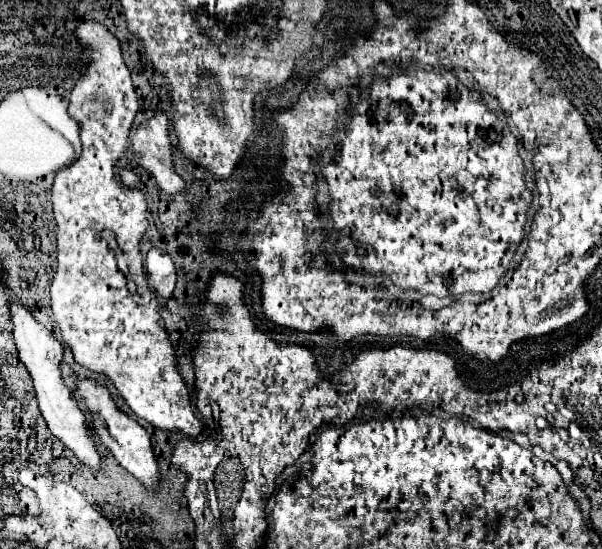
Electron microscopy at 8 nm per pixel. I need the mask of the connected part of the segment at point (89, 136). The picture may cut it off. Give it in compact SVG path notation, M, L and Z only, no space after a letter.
M83 21L73 31L77 43L89 51L85 73L75 81L69 97L69 115L79 123L83 153L69 167L63 167L53 181L53 217L57 223L57 271L51 283L51 311L61 329L63 343L73 351L79 365L103 373L117 387L131 411L159 429L179 429L197 437L203 429L191 411L191 397L185 381L175 367L175 353L159 315L157 297L149 291L143 275L139 239L147 229L147 199L141 189L127 189L115 175L115 161L127 151L127 135L139 109L131 83L131 73L123 63L121 47L115 35L97 21Z

